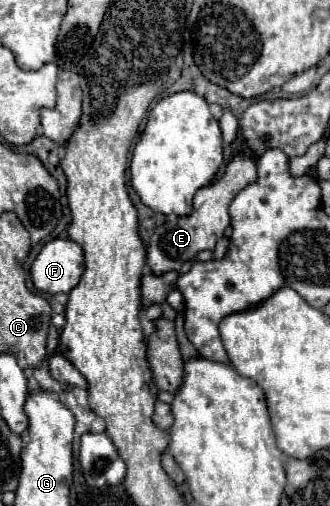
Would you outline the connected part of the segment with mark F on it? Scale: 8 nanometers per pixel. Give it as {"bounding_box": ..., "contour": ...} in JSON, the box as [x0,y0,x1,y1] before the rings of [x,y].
{"bounding_box":[32,238,84,294],"contour":[[[64,238],[50,240],[32,264],[32,282],[48,294],[70,292],[84,272],[82,248]]]}

